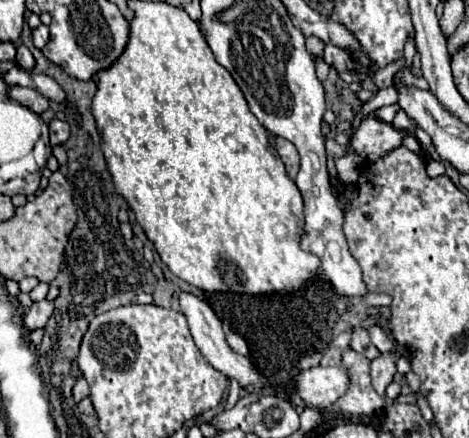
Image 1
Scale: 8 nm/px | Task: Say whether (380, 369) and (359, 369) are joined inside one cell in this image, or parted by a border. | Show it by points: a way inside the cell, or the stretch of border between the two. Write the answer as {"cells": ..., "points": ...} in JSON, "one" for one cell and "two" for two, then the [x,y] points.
{"cells":"two","points":[[372,360],[370,366],[370,376],[372,379],[373,387],[380,396],[385,397]]}

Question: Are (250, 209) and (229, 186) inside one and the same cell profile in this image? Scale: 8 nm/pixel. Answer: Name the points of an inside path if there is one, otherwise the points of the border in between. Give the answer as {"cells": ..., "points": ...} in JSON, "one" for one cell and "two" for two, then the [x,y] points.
{"cells":"one","points":[[251,208]]}

